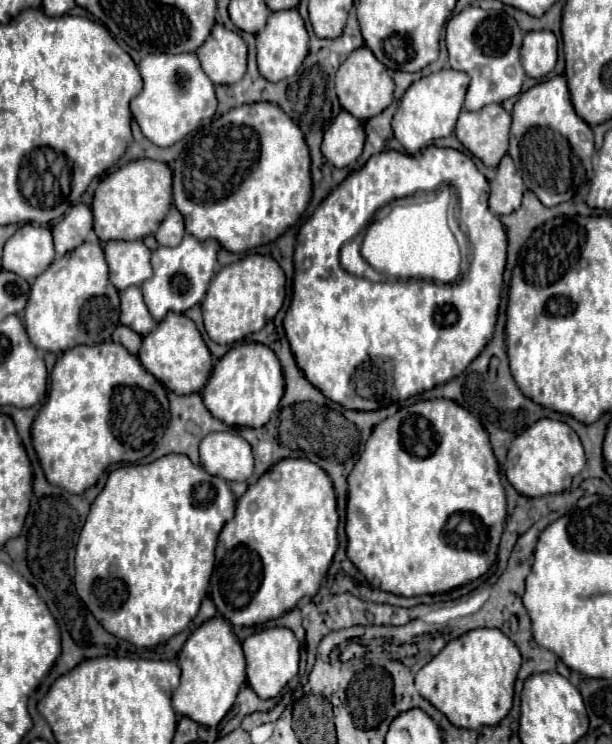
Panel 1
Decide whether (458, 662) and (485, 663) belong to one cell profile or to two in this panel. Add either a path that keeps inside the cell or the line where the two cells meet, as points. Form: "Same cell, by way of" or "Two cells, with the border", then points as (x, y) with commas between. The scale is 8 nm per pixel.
Same cell, by way of (463, 655), (468, 663)

